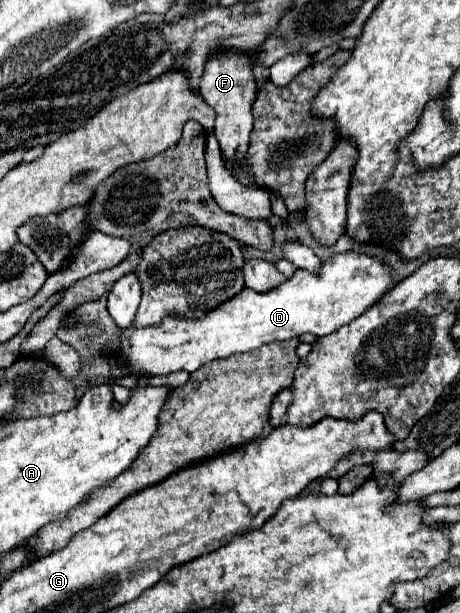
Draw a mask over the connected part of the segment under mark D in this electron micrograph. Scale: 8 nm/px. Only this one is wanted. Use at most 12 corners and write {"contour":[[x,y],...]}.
{"contour":[[353,251],[97,353],[137,379],[329,335],[393,287]]}

